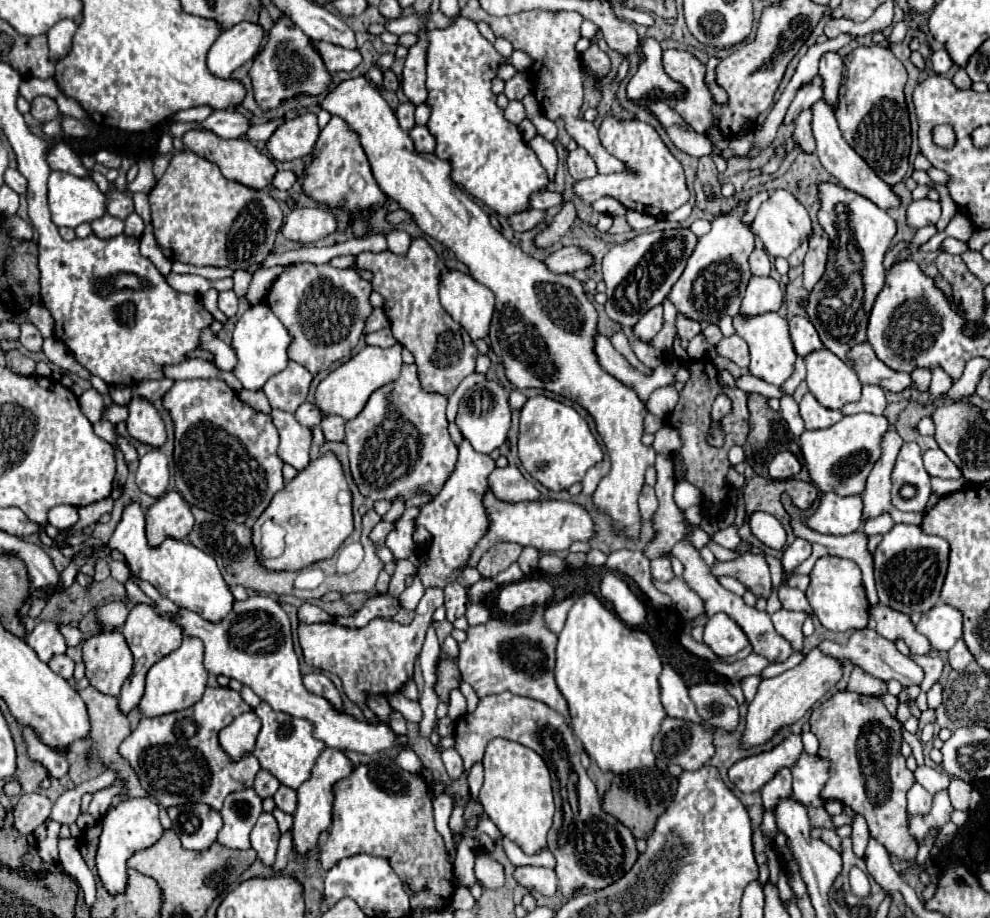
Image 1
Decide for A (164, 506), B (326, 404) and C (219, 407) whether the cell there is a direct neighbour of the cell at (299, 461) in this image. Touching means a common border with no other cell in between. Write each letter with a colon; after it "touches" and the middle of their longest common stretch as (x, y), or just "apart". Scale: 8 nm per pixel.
A: apart
B: apart
C: touches (278, 437)

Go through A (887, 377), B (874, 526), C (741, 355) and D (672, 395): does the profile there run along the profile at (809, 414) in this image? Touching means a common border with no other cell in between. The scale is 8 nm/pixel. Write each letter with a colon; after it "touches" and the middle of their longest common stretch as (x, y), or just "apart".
A: apart
B: apart
C: apart
D: apart

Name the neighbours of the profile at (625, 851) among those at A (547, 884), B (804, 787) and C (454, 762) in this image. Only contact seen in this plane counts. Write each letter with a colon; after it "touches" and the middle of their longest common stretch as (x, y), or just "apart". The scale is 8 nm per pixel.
A: touches (556, 877)
B: apart
C: touches (461, 760)

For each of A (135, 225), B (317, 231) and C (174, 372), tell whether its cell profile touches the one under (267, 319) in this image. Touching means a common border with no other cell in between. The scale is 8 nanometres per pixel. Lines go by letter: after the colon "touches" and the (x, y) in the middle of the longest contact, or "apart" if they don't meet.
A: apart
B: apart
C: touches (238, 379)

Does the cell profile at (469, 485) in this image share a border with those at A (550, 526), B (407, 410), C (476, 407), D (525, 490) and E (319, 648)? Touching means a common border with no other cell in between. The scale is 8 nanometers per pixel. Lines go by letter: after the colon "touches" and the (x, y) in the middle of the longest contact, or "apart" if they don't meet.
A: touches (486, 528)
B: touches (450, 474)
C: touches (474, 449)
D: touches (488, 476)
E: touches (435, 586)

